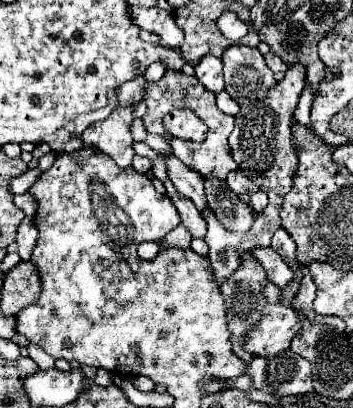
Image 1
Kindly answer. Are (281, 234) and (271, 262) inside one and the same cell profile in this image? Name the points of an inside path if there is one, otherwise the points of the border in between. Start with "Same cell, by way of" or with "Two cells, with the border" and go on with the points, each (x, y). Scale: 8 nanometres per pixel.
Two cells, with the border (271, 247), (284, 259), (284, 262), (288, 263), (288, 266), (291, 266), (291, 269), (295, 271), (298, 278)

